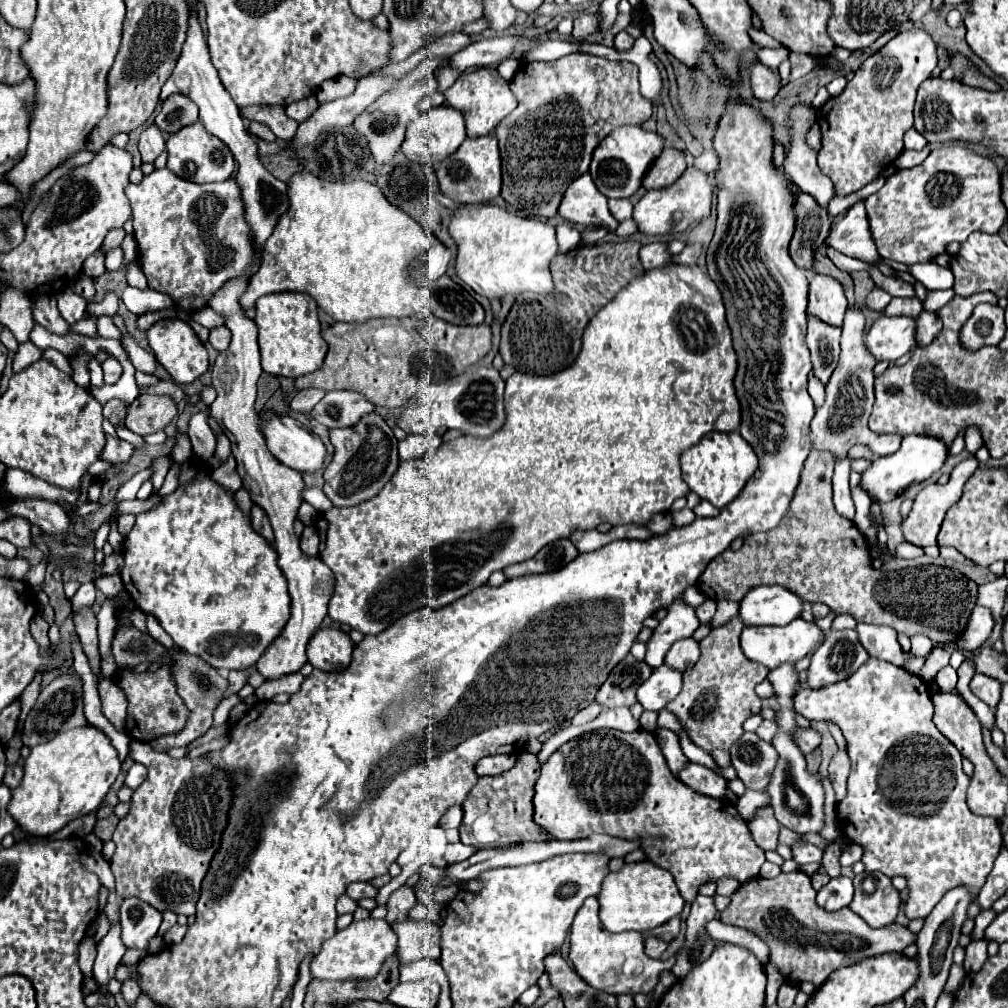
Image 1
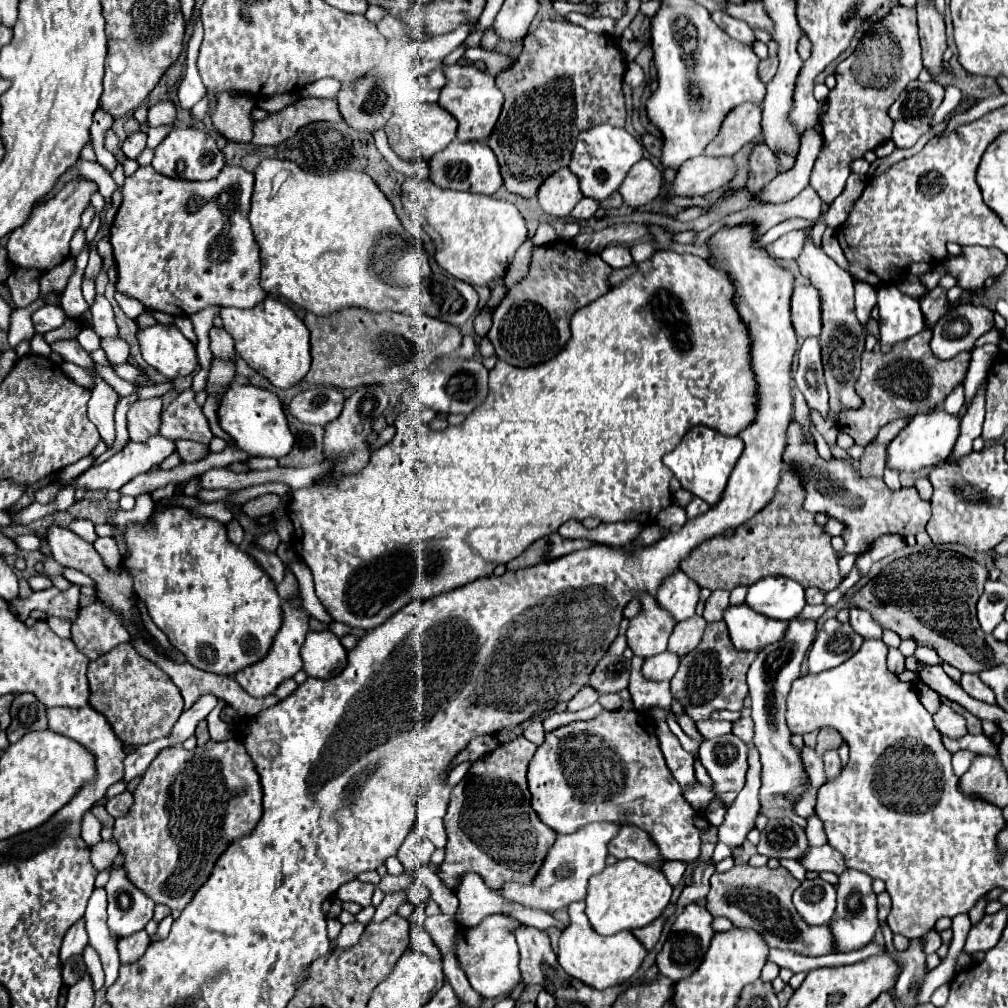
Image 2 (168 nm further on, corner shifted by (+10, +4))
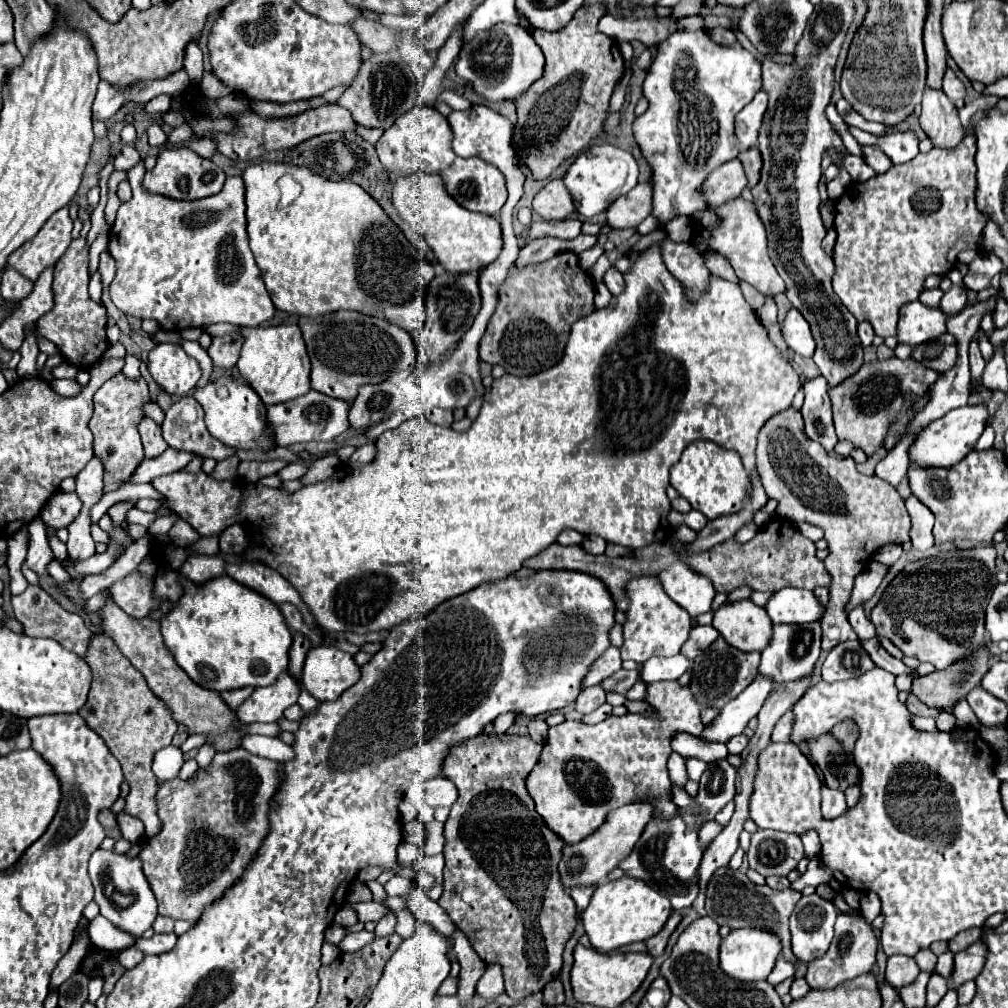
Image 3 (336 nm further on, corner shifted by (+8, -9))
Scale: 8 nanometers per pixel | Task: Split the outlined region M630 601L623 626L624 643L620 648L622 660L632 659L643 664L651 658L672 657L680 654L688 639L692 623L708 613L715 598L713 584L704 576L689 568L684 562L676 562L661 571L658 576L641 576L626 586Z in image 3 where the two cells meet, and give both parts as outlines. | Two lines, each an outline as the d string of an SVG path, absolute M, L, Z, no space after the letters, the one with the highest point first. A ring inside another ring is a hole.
M676 562L658 574L658 581L666 595L685 609L691 620L708 613L715 598L713 584L704 576L689 568L684 562Z
M658 576L632 579L626 586L626 591L630 605L626 621L622 625L624 643L620 648L621 659L632 659L635 663L643 664L651 658L680 654L694 621L685 609L670 600L658 581Z

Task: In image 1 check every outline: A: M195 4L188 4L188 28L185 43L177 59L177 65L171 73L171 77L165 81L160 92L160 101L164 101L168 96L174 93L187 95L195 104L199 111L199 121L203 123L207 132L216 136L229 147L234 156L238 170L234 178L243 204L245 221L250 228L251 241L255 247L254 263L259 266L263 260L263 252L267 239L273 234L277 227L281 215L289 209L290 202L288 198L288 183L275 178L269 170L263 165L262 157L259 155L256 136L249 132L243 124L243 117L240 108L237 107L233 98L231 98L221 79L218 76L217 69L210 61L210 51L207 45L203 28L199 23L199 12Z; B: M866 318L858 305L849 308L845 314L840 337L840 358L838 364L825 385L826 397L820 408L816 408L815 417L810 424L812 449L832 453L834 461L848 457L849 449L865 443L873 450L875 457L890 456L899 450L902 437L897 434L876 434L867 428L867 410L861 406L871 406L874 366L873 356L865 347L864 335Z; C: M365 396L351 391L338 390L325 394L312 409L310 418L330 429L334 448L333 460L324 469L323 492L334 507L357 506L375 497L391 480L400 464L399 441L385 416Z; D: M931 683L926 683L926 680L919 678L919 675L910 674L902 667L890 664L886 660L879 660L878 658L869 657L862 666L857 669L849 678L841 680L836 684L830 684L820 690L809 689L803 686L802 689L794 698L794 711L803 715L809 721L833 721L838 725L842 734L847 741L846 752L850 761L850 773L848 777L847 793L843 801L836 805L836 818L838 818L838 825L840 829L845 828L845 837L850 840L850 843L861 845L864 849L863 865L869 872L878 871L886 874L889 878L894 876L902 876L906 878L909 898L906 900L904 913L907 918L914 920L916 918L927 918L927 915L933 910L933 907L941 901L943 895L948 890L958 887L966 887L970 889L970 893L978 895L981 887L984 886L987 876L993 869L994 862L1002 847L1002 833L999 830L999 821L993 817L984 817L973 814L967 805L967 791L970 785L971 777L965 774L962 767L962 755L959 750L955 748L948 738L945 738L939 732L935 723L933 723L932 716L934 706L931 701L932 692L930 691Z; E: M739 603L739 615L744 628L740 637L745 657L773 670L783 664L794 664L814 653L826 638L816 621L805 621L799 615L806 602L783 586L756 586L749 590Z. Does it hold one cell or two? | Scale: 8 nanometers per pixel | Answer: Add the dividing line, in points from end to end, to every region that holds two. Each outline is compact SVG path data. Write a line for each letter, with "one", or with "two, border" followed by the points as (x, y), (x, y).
A: one
B: one
C: two, border (377, 410), (367, 413), (356, 423), (348, 427), (334, 427), (330, 429)
D: one
E: two, border (798, 617), (784, 625), (765, 624), (746, 625), (744, 627)

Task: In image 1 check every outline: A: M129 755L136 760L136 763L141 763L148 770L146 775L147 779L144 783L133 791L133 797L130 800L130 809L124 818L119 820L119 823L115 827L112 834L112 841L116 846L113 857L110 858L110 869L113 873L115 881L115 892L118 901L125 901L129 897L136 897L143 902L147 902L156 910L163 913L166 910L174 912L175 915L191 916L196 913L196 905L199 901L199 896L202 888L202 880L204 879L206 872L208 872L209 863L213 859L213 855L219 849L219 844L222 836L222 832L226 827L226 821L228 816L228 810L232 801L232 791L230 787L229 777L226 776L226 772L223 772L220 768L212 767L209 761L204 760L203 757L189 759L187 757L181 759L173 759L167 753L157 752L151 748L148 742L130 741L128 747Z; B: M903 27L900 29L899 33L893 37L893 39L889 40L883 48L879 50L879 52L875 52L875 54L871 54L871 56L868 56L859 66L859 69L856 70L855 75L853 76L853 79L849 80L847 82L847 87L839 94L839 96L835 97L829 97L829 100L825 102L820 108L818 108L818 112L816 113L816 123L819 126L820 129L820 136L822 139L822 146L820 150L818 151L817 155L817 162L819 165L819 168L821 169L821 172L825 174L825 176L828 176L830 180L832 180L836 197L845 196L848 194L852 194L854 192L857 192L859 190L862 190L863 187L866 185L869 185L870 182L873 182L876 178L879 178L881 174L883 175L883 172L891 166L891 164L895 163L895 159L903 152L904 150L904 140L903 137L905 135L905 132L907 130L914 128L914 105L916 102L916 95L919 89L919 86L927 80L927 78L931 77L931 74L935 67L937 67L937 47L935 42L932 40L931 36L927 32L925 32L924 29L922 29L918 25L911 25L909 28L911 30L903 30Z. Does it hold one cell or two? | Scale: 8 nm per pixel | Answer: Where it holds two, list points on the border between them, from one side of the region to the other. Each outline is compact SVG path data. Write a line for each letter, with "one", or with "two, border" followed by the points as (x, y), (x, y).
A: one
B: one

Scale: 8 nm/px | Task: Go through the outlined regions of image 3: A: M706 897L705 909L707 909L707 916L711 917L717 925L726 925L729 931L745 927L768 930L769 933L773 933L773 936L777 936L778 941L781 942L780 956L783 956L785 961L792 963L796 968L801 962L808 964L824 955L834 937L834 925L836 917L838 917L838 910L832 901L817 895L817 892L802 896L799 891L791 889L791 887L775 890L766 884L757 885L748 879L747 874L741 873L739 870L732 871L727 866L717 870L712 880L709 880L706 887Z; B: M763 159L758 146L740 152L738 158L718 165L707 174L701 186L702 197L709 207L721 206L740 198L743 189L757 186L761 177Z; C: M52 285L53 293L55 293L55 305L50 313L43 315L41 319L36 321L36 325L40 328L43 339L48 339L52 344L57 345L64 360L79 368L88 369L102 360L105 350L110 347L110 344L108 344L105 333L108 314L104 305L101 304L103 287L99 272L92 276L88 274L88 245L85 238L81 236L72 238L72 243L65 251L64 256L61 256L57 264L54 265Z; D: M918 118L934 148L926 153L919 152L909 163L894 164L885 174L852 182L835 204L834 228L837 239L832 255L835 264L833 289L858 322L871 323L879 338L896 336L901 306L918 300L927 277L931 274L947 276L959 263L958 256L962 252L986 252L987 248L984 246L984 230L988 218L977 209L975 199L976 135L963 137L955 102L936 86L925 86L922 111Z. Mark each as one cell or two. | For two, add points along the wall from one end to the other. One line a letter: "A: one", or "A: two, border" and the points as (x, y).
A: two, border (802, 896), (795, 902), (789, 916), (792, 952), (802, 961)
B: two, border (738, 157), (746, 176), (748, 188)
C: two, border (90, 276), (87, 283), (88, 295), (100, 304)
D: two, border (963, 137), (953, 146), (934, 147)

